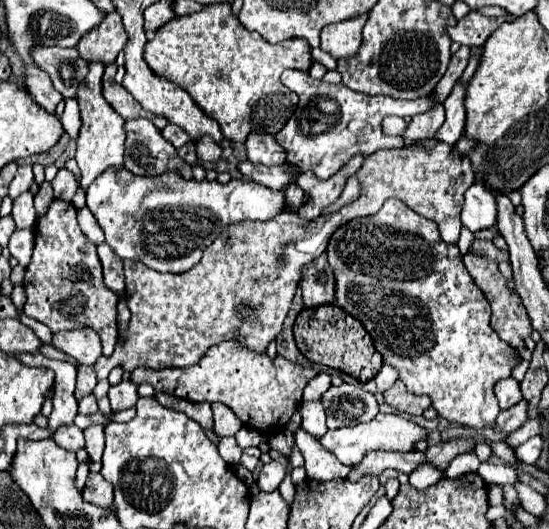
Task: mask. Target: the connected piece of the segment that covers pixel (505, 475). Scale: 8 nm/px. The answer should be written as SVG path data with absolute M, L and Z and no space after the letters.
M482 463L478 475L480 475L484 481L496 483L496 485L502 485L502 483L514 485L514 479L518 479L514 469L510 469L508 465L494 465L494 463Z

